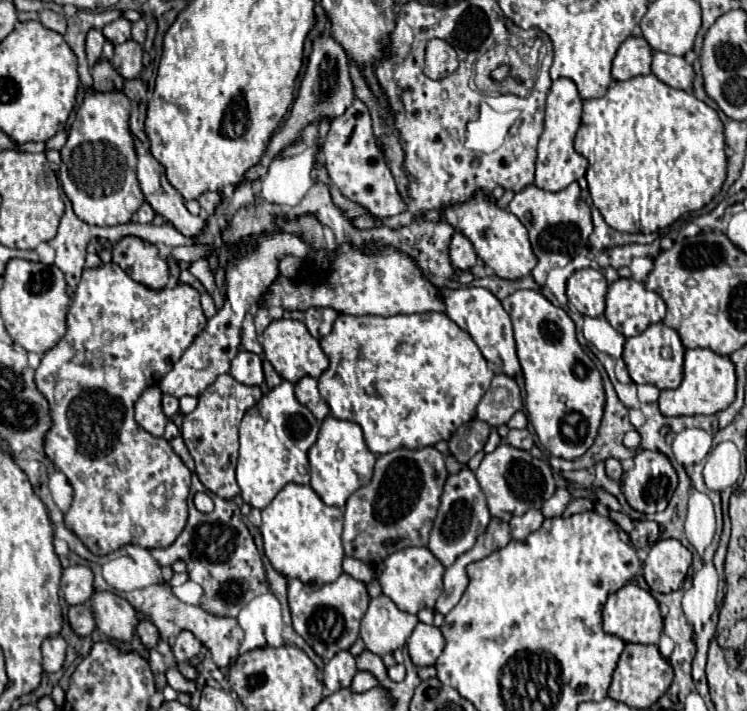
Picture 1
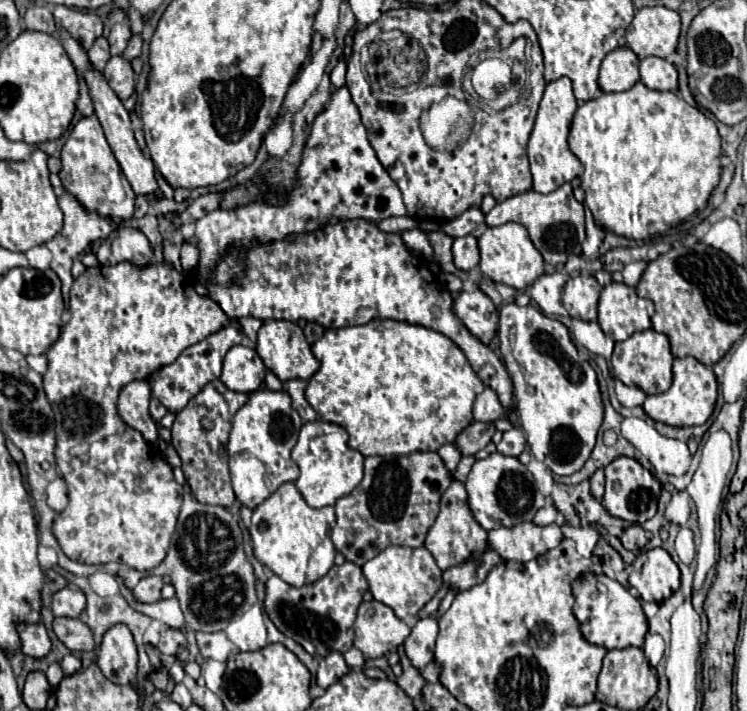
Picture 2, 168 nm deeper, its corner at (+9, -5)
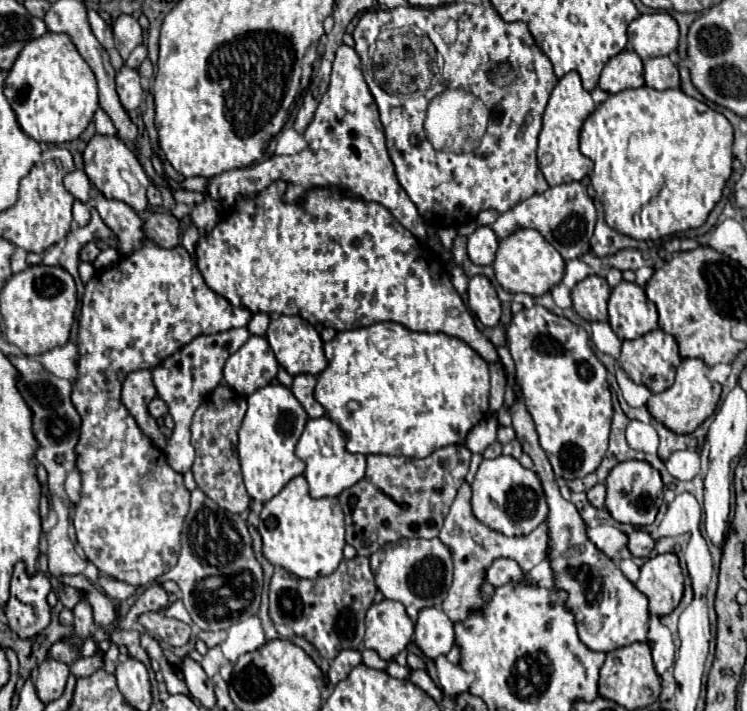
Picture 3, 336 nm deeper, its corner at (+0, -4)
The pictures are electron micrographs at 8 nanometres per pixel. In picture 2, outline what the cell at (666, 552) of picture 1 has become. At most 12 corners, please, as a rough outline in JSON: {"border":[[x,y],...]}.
{"border":[[666,549],[636,557],[628,583],[642,601],[662,603],[680,587]]}

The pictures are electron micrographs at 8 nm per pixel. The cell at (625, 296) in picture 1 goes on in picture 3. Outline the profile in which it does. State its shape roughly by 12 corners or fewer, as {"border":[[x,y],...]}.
{"border":[[635,282],[609,298],[619,340],[657,330],[657,308]]}

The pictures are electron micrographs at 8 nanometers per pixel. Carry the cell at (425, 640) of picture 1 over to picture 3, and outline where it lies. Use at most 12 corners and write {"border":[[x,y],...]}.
{"border":[[439,608],[415,622],[415,642],[435,660],[453,648],[453,622]]}

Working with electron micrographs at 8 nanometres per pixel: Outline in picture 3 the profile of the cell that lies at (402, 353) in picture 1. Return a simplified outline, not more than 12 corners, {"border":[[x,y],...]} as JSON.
{"border":[[397,322],[337,332],[315,398],[347,450],[425,458],[489,414],[489,364]]}

